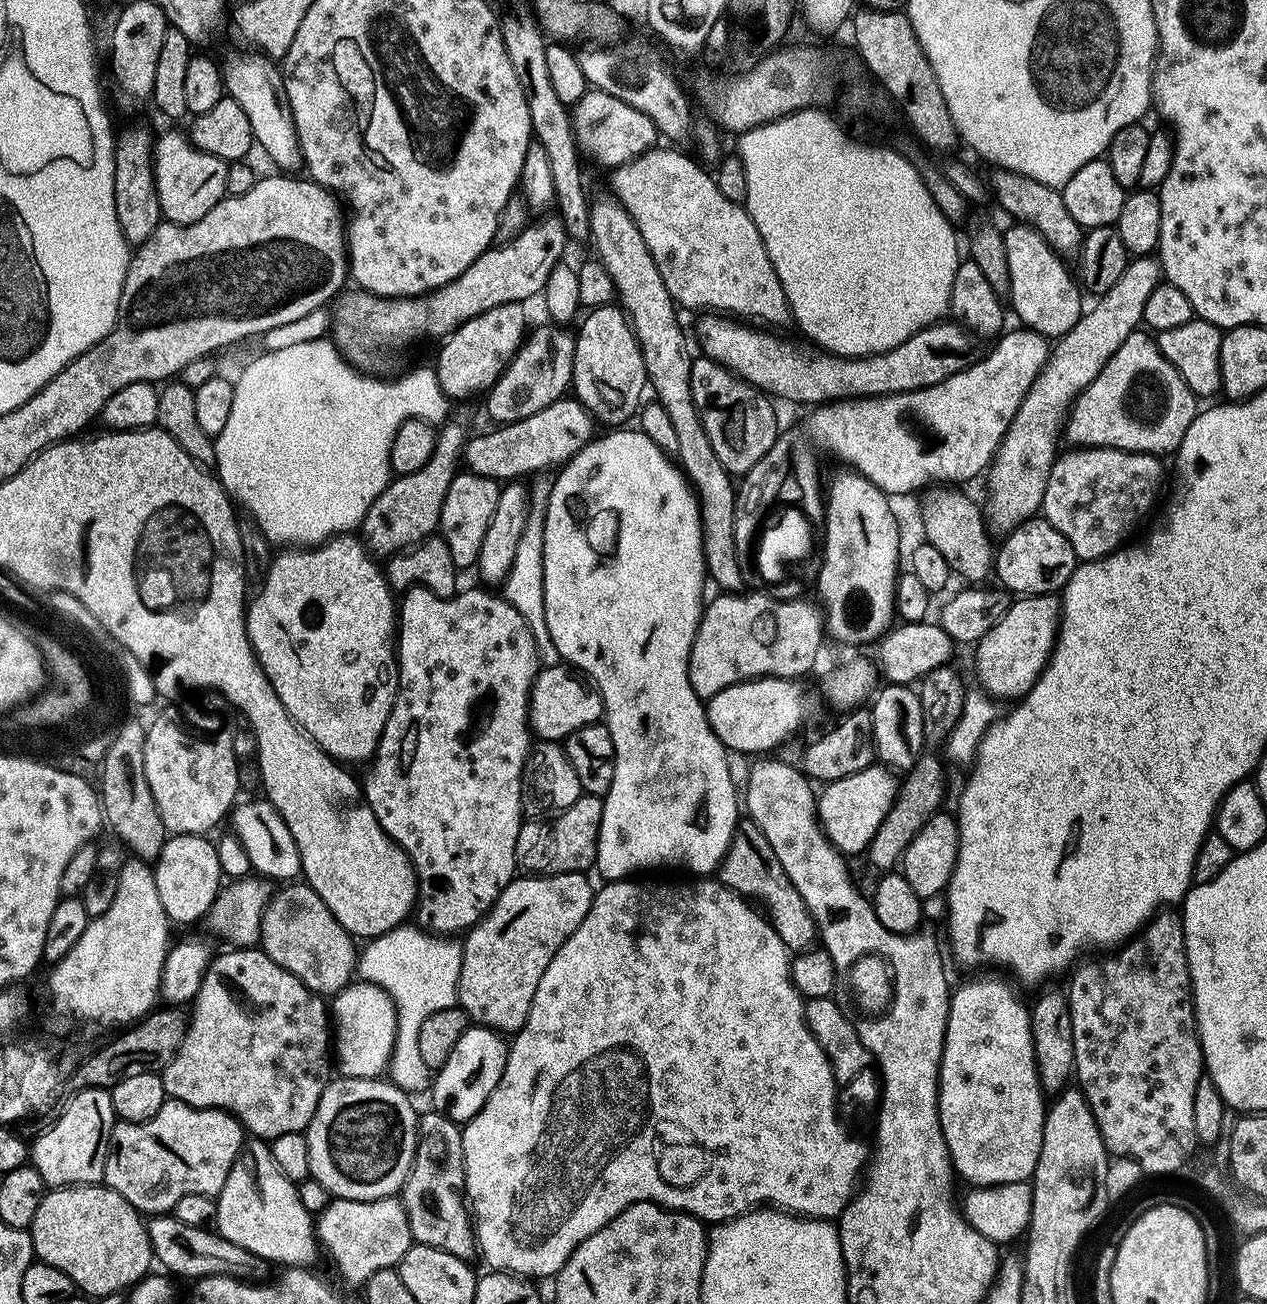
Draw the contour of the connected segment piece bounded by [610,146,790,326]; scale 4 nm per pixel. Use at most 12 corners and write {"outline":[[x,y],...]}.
{"outline":[[707,167],[611,173],[681,309],[789,323],[762,234]]}

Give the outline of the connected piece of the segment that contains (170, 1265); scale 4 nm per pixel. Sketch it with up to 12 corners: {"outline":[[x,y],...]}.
{"outline":[[172,1214],[145,1228],[155,1261],[189,1280],[248,1278],[259,1257]]}

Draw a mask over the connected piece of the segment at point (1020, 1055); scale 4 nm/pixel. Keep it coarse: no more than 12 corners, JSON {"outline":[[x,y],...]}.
{"outline":[[955,985],[938,1110],[955,1175],[1025,1182],[1042,1150],[1029,1005]]}

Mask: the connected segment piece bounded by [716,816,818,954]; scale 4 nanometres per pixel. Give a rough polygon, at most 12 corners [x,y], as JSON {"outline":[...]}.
{"outline":[[751,817],[737,823],[716,878],[762,900],[791,953],[813,916]]}

